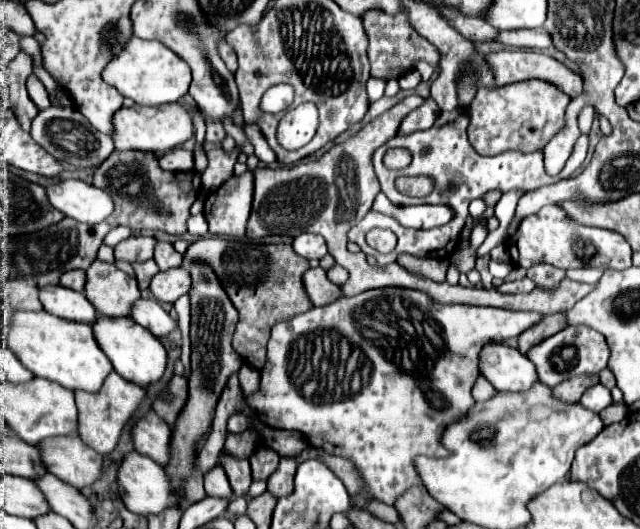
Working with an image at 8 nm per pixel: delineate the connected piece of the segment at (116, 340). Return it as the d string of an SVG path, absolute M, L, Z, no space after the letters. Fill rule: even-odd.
M97 317L95 323L91 323L93 335L101 347L101 351L109 357L113 369L127 381L133 381L141 387L147 387L149 383L161 379L167 363L167 353L159 339L151 335L147 329L139 327L129 317Z

